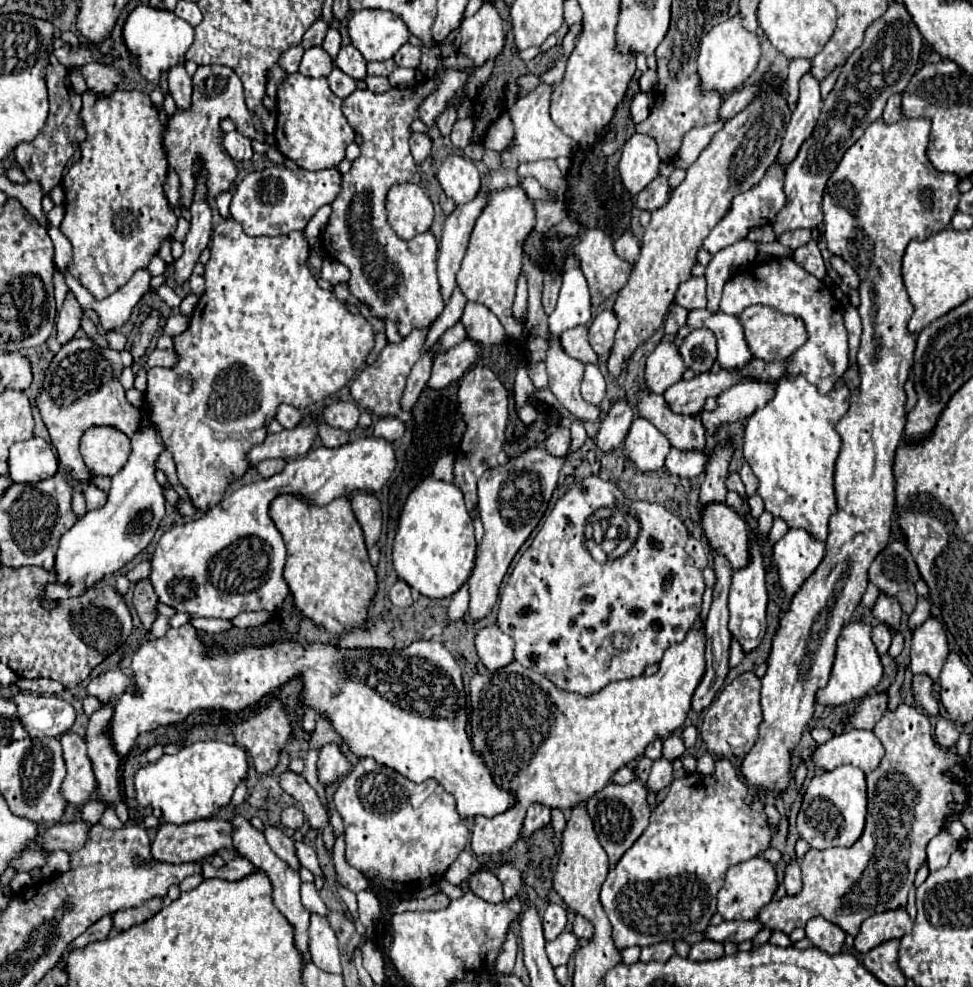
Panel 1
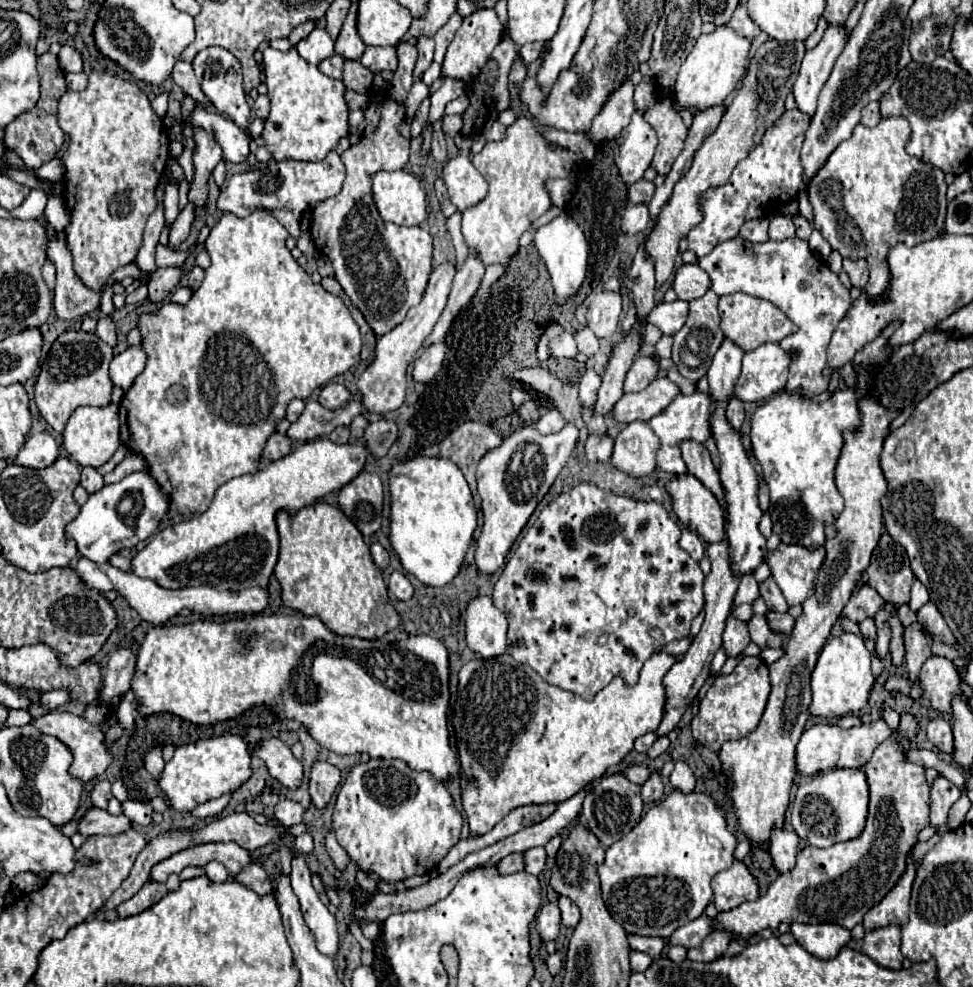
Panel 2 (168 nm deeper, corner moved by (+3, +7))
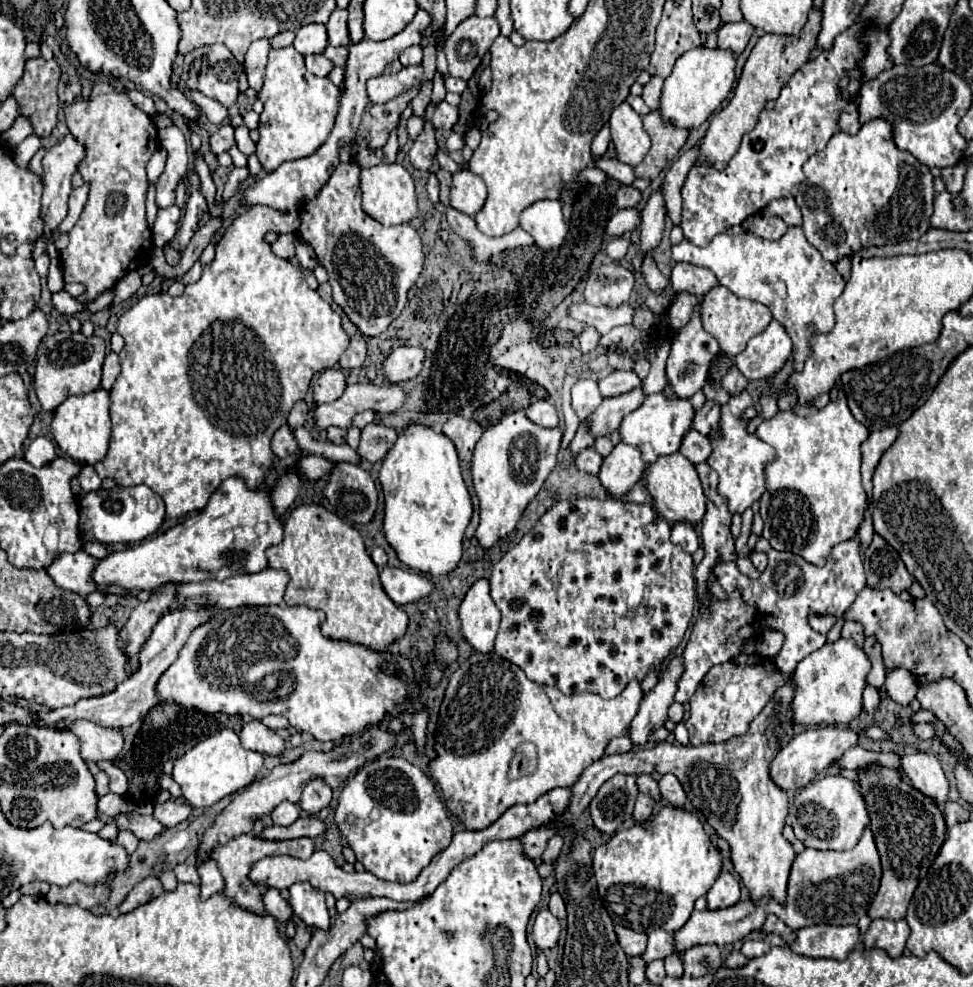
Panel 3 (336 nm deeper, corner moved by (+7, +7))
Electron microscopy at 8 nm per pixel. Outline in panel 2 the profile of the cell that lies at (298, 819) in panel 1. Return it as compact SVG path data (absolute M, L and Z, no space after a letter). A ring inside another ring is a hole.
M281 800L275 806L275 818L287 828L293 824L299 824L303 820L303 806L297 802L291 802L291 800Z

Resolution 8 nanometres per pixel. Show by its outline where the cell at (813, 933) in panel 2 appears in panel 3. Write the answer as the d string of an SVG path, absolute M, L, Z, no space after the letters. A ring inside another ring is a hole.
M809 926L795 932L797 938L789 946L795 954L803 954L807 958L835 958L845 960L849 952L859 944L859 928L857 926Z

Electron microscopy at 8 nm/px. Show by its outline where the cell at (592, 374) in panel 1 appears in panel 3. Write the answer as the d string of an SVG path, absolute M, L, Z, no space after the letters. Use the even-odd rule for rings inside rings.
M579 378L571 390L571 396L573 396L571 404L573 404L573 410L577 412L579 420L585 420L589 414L593 414L603 400L599 396L597 382L593 378Z

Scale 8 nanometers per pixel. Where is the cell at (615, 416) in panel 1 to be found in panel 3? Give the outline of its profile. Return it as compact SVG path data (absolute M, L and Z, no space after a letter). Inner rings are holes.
M585 448L583 452L579 452L579 456L575 456L577 468L587 474L597 474L601 468L601 462L603 458L595 452L595 448Z

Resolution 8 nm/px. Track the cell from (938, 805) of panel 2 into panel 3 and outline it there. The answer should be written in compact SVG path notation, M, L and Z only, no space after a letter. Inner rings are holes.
M913 752L901 756L901 770L909 776L911 784L925 796L931 796L939 806L947 802L949 782L941 770L941 764L931 752Z

